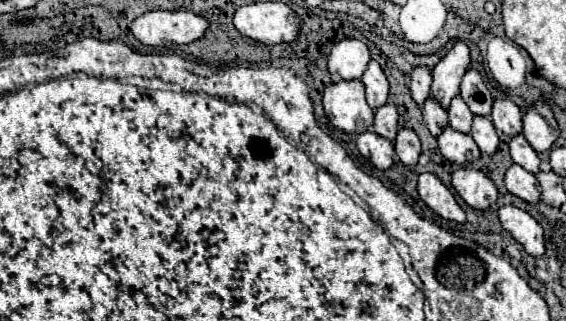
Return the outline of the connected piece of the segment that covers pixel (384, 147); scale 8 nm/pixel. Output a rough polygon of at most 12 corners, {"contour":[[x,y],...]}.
{"contour":[[359,134],[357,148],[381,170],[393,164],[393,142]]}

